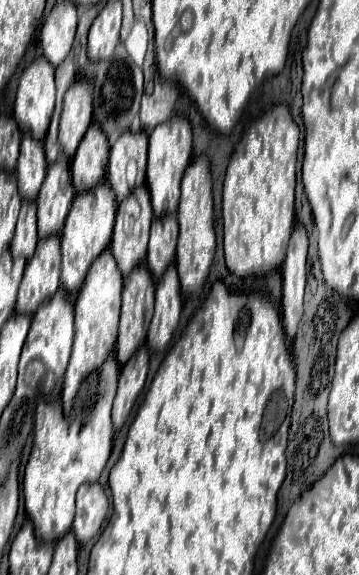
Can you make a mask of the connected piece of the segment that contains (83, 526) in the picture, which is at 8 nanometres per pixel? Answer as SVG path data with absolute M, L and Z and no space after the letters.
M87 483L79 487L77 513L73 521L73 533L79 543L87 543L99 533L107 517L107 511L109 511L109 501L99 483Z

